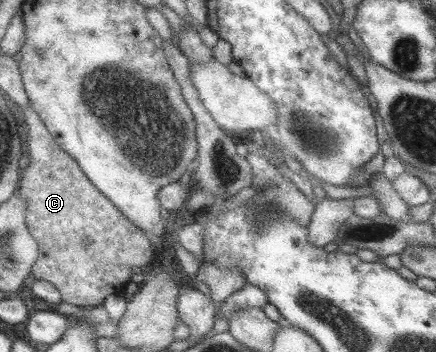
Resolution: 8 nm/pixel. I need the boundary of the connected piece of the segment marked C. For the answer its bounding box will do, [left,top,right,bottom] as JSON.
[19,107,153,307]

